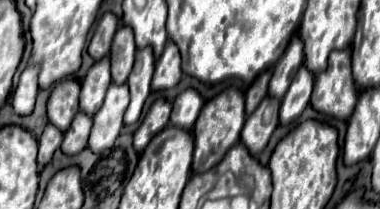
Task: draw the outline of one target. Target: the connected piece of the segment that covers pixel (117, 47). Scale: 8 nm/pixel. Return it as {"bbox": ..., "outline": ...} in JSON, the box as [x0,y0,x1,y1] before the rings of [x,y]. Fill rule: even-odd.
{"bbox":[110,25,134,83],"outline":[[[120,25],[114,41],[112,41],[112,49],[110,49],[110,59],[112,59],[112,79],[116,83],[124,83],[130,75],[132,63],[134,63],[134,33],[130,27]]]}

